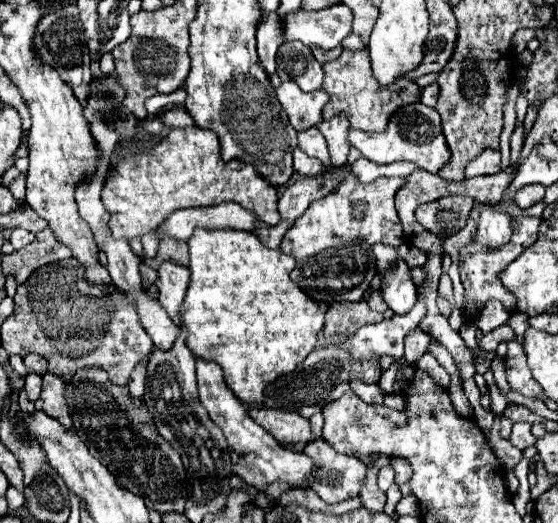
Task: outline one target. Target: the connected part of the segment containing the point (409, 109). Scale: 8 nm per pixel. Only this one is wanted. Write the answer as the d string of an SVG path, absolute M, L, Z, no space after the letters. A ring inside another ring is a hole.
M415 103L415 105L403 105L389 121L389 127L385 133L361 133L351 129L349 131L349 141L353 147L357 147L369 161L387 165L395 161L411 161L419 169L425 169L429 173L437 173L447 161L449 161L449 149L447 141L443 137L441 129L441 117L435 109Z

